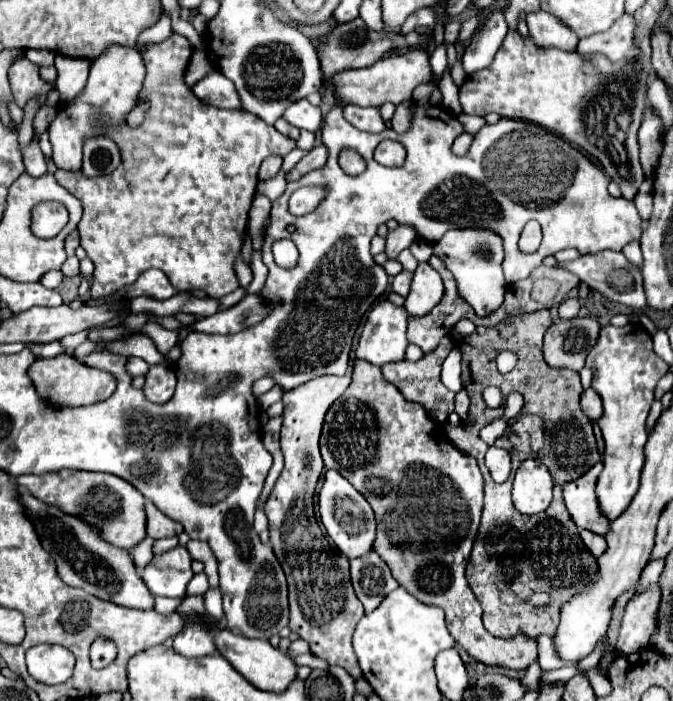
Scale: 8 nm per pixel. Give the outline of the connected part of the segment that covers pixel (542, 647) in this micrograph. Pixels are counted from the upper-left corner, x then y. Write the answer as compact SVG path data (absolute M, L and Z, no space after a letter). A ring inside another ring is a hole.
M539 636L537 644L539 644L539 664L541 664L543 670L555 670L555 668L561 668L561 666L569 664L569 662L561 662L555 656L555 650L553 650L553 644L551 644L549 636Z

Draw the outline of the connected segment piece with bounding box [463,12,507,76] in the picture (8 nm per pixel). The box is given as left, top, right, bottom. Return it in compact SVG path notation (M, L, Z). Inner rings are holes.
M491 12L485 24L471 38L463 54L463 68L467 76L473 76L475 72L487 68L493 62L493 56L503 44L505 36L507 36L507 22L503 18L503 12Z

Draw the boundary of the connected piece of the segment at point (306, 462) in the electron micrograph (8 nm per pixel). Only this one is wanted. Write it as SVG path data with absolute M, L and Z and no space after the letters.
M351 376L313 378L283 394L283 426L281 426L281 450L285 456L285 468L275 482L275 488L265 504L269 518L271 548L285 570L289 584L289 628L297 632L311 648L311 654L323 658L327 664L345 668L353 678L361 678L361 668L351 646L351 636L357 622L363 618L363 604L357 600L349 580L349 560L341 554L333 554L325 540L315 514L313 492L319 476L325 472L319 454L321 424L329 406L347 390Z

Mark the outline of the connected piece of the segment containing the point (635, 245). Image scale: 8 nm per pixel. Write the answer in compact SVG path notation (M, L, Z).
M629 242L629 244L623 248L623 254L625 254L625 258L627 258L633 266L641 268L643 256L641 256L641 246L639 246L639 242Z

